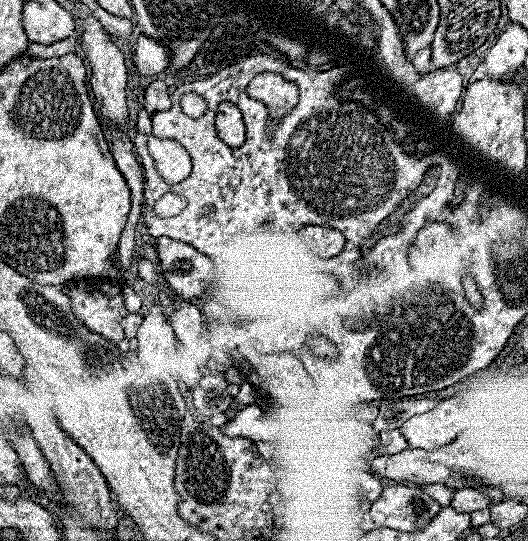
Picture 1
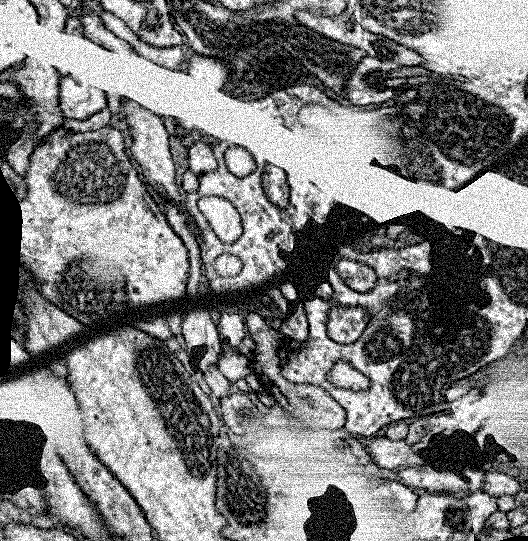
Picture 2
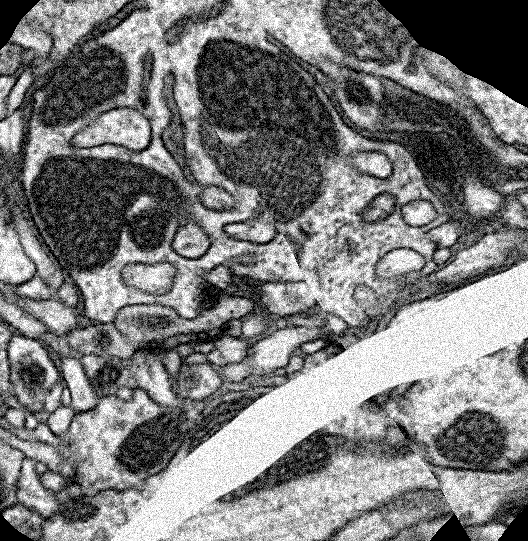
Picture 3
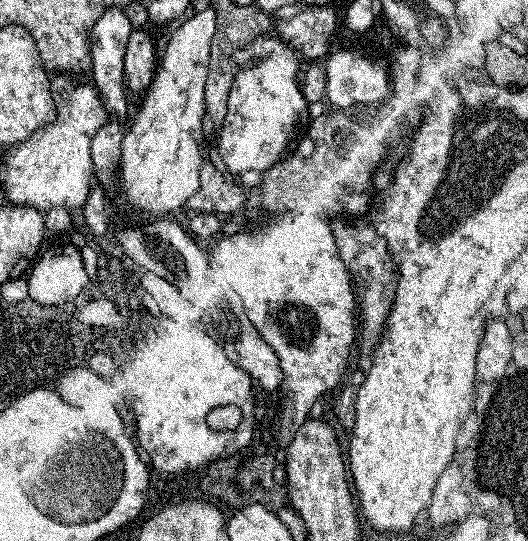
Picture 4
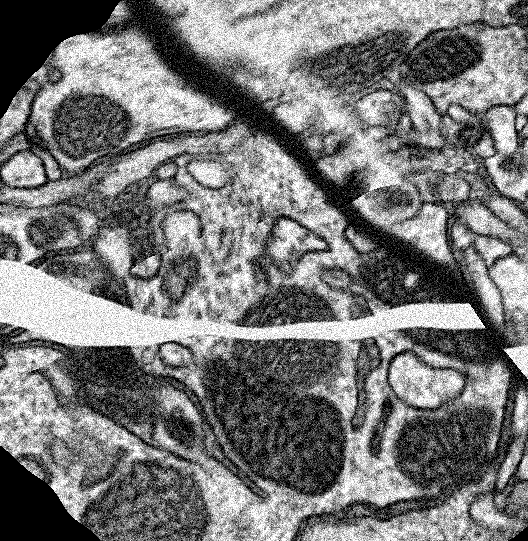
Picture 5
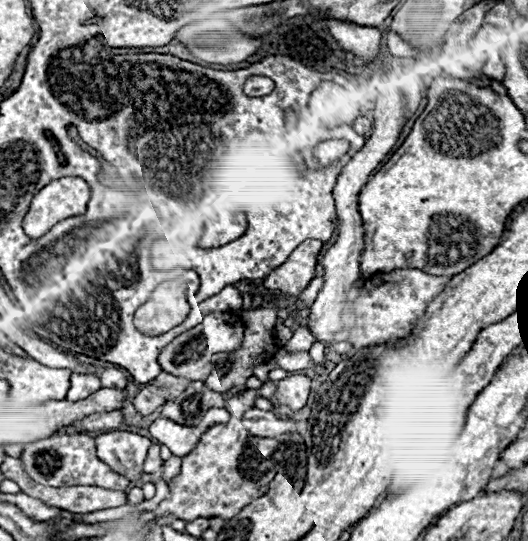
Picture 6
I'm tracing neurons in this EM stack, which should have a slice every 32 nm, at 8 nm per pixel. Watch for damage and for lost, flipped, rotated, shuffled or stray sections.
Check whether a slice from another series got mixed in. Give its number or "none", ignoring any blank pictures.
4

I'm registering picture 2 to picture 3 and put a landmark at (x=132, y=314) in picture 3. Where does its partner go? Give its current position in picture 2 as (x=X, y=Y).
(x=334, y=413)

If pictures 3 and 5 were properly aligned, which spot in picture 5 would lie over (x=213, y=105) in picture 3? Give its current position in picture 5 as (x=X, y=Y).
(x=333, y=429)

